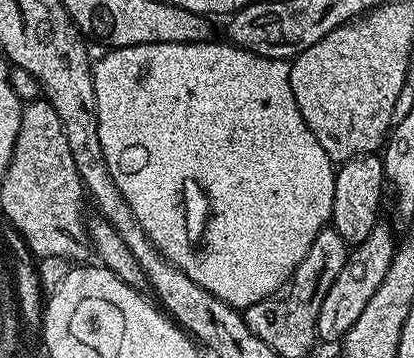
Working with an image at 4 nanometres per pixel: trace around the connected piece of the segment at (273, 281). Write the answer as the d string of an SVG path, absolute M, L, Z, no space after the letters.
M204 41L195 45L148 43L106 51L92 65L96 115L100 127L100 147L104 147L108 171L112 171L116 187L120 187L124 199L128 199L128 207L140 227L144 227L154 246L178 269L182 269L188 279L200 283L204 291L212 291L216 299L228 303L236 310L245 311L252 303L260 303L264 298L274 296L289 282L300 259L308 255L312 239L316 239L316 235L320 235L320 231L331 224L336 165L324 151L324 147L320 147L308 123L304 123L300 107L296 107L296 95L292 95L290 82L290 67L285 60L262 57L231 43L214 44Z

